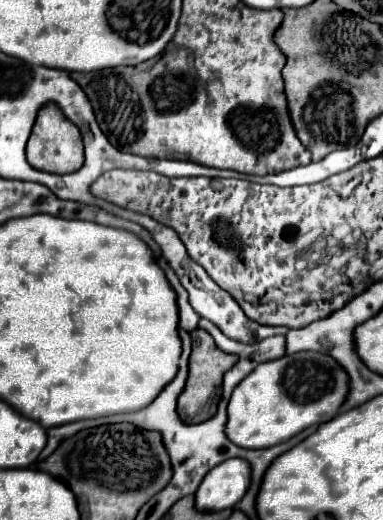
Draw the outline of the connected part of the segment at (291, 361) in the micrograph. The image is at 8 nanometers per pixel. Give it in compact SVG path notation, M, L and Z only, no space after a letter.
M301 351L259 365L235 389L227 407L225 435L245 449L279 445L311 425L331 421L349 391L349 377L329 355Z

